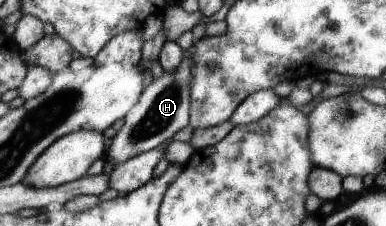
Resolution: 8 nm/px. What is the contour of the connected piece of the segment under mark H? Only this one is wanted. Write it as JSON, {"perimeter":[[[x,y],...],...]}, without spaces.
{"perimeter":[[[183,50],[182,61],[174,71],[163,71],[141,92],[137,102],[122,116],[123,125],[116,131],[103,160],[112,168],[133,158],[135,155],[152,149],[163,141],[171,140],[173,134],[188,124],[190,107],[190,80],[192,79],[192,55]]]}

